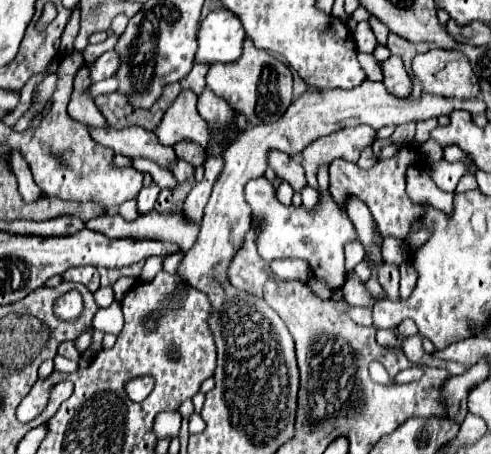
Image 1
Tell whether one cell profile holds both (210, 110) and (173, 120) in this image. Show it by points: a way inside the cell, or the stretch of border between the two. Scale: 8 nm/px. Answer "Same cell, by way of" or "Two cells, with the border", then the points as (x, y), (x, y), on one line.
Two cells, with the border (198, 95), (197, 110), (199, 111), (201, 118), (203, 118), (203, 120), (207, 122), (209, 133), (208, 145), (206, 145), (205, 148)

